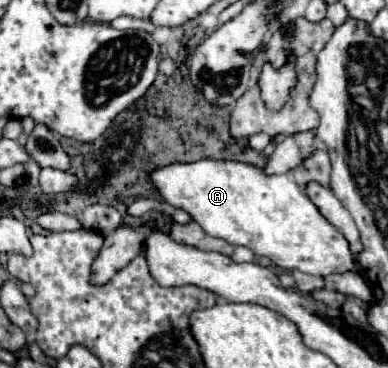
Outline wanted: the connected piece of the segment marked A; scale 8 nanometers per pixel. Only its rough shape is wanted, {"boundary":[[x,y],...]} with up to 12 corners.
{"boundary":[[154,170],[206,234],[322,278],[356,268],[292,174]]}

